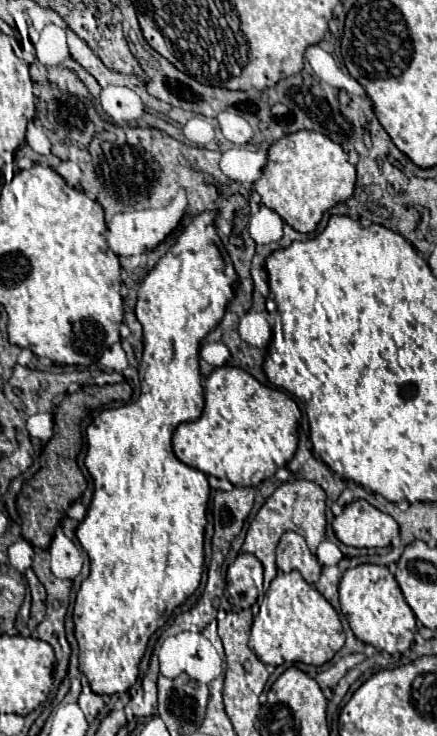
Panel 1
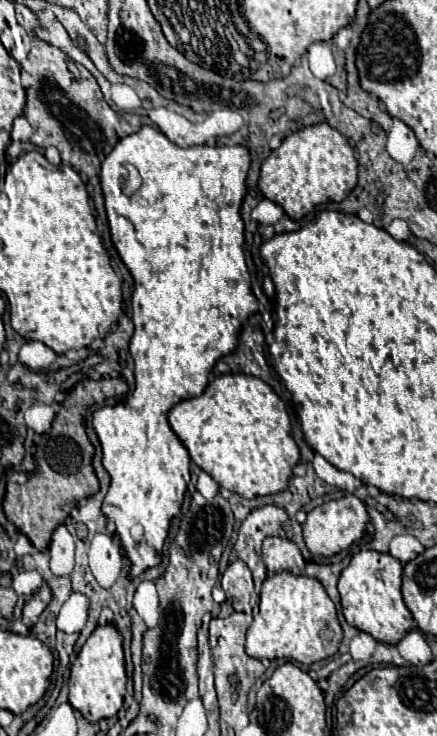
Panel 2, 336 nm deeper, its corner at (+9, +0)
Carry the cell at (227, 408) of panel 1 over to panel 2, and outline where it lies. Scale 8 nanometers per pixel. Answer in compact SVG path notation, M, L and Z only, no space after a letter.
M219 375L199 397L177 403L169 411L169 425L197 467L207 471L221 487L235 491L245 499L283 491L291 477L293 465L299 463L299 447L291 437L291 421L285 403L265 381L251 375Z

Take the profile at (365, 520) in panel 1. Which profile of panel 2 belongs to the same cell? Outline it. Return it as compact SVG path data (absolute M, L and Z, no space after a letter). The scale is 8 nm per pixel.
M345 495L341 499L333 499L333 501L327 501L327 503L315 507L307 515L307 521L303 525L303 537L305 537L305 543L311 553L329 557L329 555L339 553L341 549L347 549L355 541L359 541L365 535L369 525L371 525L371 519L369 519L369 513L367 513L363 501L357 499L355 495Z

